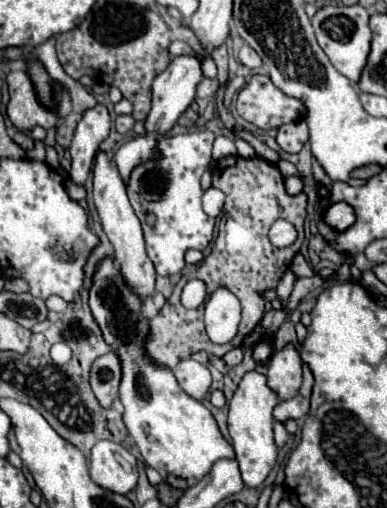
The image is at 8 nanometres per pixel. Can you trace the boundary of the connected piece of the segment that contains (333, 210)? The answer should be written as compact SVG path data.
M336 203L336 205L332 205L332 207L326 209L324 219L326 219L326 223L328 223L330 227L344 231L346 227L350 227L350 225L354 223L354 211L352 211L352 207L346 205L346 203Z

